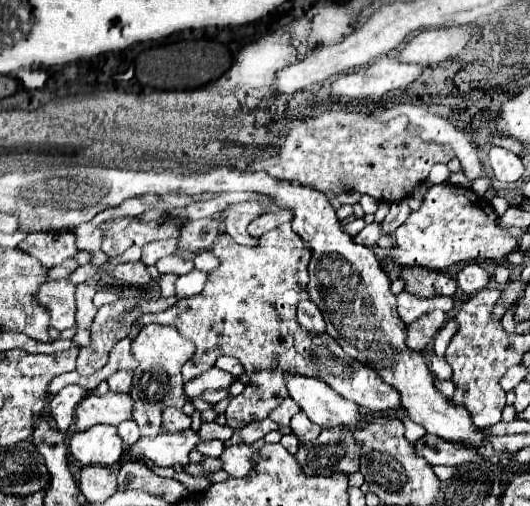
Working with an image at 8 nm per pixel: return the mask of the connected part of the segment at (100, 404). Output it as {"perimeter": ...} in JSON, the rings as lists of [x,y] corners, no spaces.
{"perimeter":[[[90,393],[76,407],[74,427],[76,427],[76,431],[84,431],[88,427],[102,425],[102,423],[118,427],[122,421],[126,421],[130,417],[132,417],[130,395],[118,395],[118,393],[94,395],[94,393]]]}

